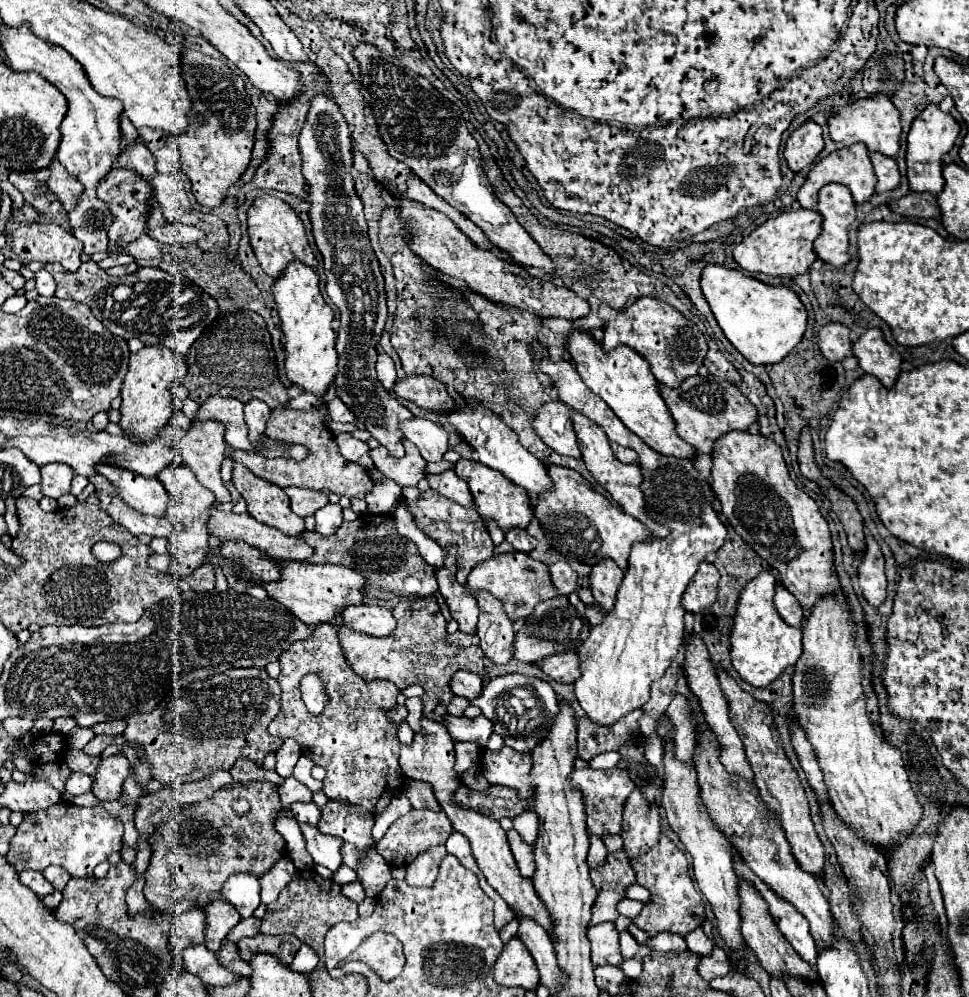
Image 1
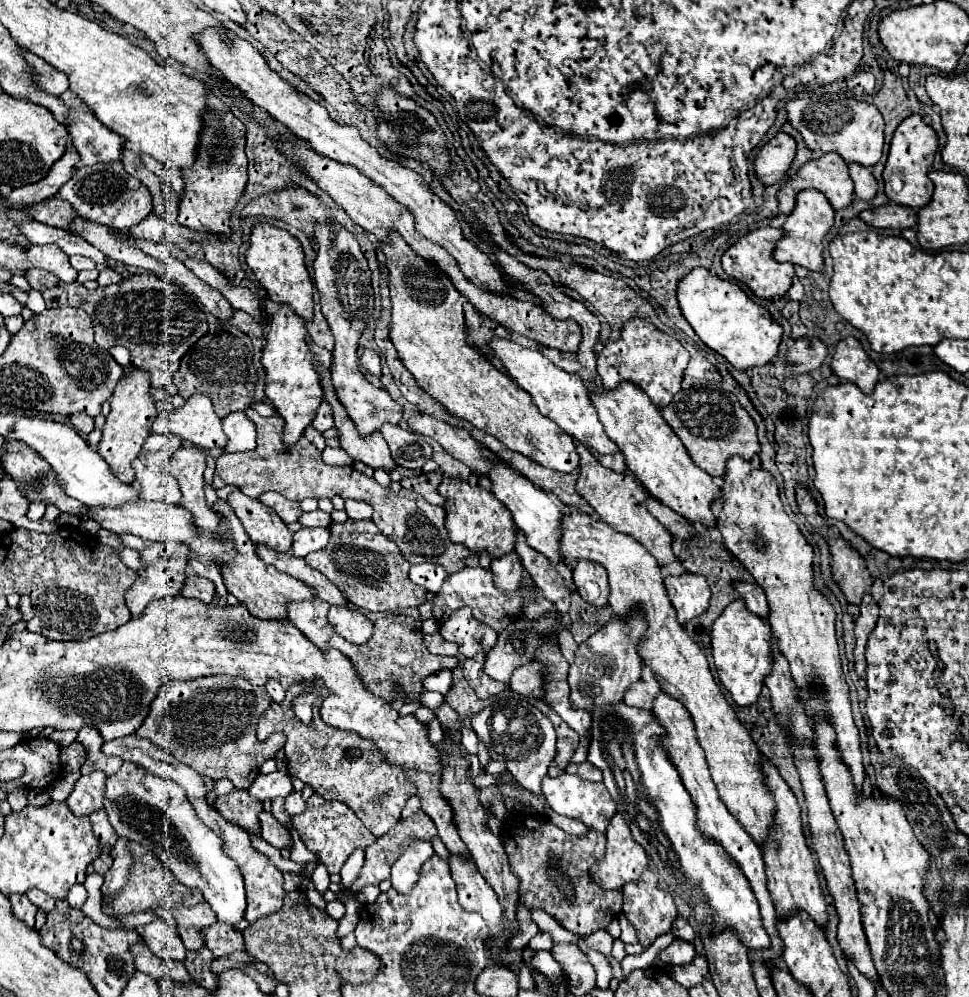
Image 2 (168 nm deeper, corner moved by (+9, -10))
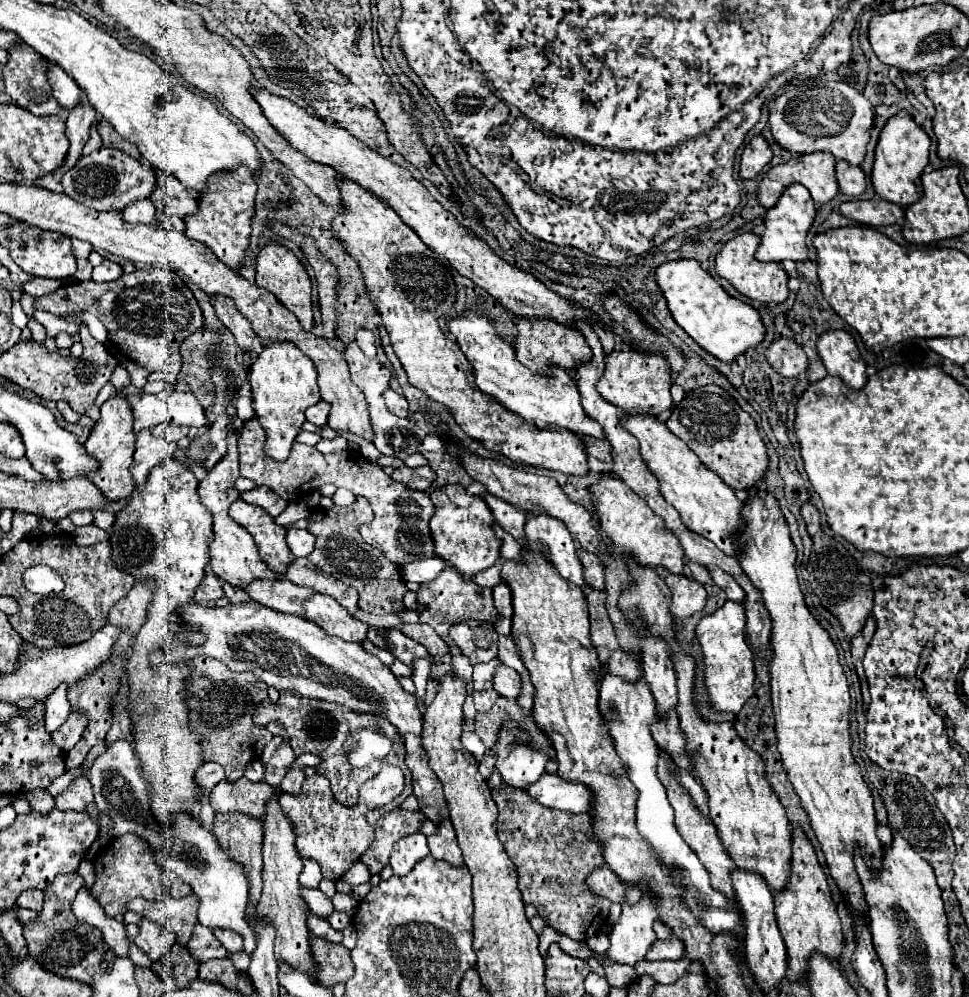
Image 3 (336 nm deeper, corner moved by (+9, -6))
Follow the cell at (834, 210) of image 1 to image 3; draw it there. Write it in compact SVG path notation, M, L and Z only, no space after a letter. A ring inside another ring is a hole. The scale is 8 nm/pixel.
M791 185L783 191L779 197L779 203L771 207L763 221L765 221L765 231L761 235L761 245L755 253L755 259L759 261L805 261L807 259L807 231L815 219L815 203L811 199L811 193L801 187L801 185Z

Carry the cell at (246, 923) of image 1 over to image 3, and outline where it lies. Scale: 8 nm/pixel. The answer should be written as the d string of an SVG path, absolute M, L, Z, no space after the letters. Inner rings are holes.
M199 923L195 925L195 931L187 943L187 949L191 951L191 957L195 957L199 963L227 957L225 947L215 939L213 931L209 927L199 925Z

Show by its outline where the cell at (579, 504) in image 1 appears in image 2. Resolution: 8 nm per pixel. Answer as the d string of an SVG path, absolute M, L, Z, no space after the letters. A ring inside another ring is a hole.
M569 507L569 515L563 515L561 519L561 555L567 563L577 563L579 559L587 559L587 561L595 561L599 565L603 565L609 573L609 605L613 607L613 613L617 617L627 615L627 611L633 605L641 605L645 611L645 617L649 621L649 629L643 635L643 641L639 643L639 655L643 657L645 665L653 669L653 673L657 675L657 681L661 685L661 691L671 695L673 699L681 701L687 711L691 713L691 719L695 723L695 731L697 731L697 739L705 751L705 759L709 765L709 773L713 777L713 783L719 791L721 801L725 803L725 807L729 809L729 813L745 827L745 831L753 837L753 841L757 845L761 845L767 839L767 827L773 821L773 813L775 813L775 801L769 795L769 789L763 783L763 775L759 771L759 749L753 743L753 739L749 737L747 729L741 725L741 721L737 719L735 711L731 709L731 705L725 701L719 685L715 683L711 669L707 665L707 659L703 655L703 651L699 649L699 645L685 633L685 629L677 623L675 617L675 609L671 605L671 601L667 599L667 591L663 587L663 577L659 573L659 565L655 561L655 557L651 557L651 553L639 545L637 539L631 539L631 535L623 535L621 531L615 531L613 527L607 527L607 523L593 519L591 515L587 515L585 511L579 511L579 507Z

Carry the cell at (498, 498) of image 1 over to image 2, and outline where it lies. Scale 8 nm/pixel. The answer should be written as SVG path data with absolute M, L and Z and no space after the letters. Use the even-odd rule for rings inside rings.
M445 477L439 485L439 493L447 497L447 531L451 541L467 545L471 551L489 551L491 557L501 557L505 553L511 553L515 549L515 523L511 519L511 513L489 489L483 489L479 485L469 485L463 479Z

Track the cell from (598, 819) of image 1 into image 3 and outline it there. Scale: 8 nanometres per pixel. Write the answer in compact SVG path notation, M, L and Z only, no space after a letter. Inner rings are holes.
M549 773L541 775L539 781L525 789L525 793L543 807L561 809L569 813L589 813L593 801L593 795L585 785L565 781Z

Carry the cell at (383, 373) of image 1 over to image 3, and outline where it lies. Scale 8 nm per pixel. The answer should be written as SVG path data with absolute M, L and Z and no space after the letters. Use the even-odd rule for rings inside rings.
M359 329L355 333L355 341L359 345L359 349L367 355L367 357L375 357L375 335L369 329Z

